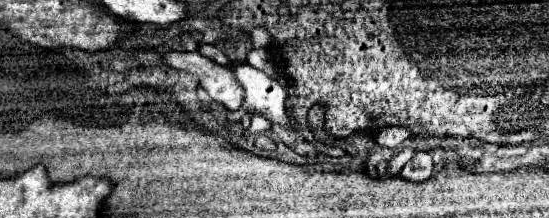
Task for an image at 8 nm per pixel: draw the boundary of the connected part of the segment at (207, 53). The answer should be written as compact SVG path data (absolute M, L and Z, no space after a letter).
M200 45L200 49L198 49L204 57L208 57L208 59L212 59L214 63L218 63L218 65L226 65L226 67L232 67L234 65L234 61L230 59L230 57L226 57L218 47L214 47L214 45Z

